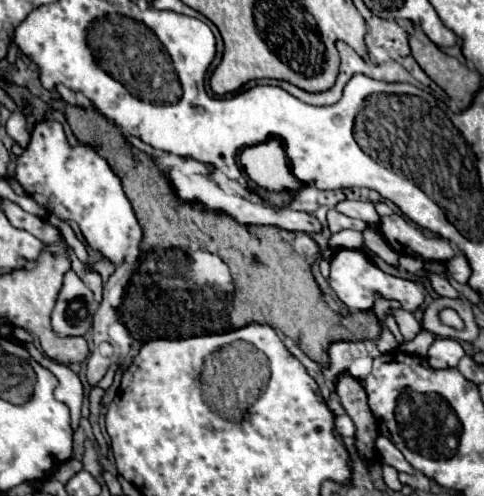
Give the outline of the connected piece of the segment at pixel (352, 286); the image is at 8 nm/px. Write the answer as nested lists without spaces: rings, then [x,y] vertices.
[[[337,248],[333,252],[333,258],[331,258],[329,266],[331,266],[331,274],[329,274],[327,282],[333,288],[333,292],[337,294],[337,298],[349,310],[371,310],[373,302],[375,302],[375,296],[381,296],[381,298],[387,298],[387,300],[397,300],[403,306],[403,310],[407,310],[407,312],[415,312],[425,300],[427,290],[425,290],[423,282],[399,278],[399,276],[393,276],[393,274],[385,274],[359,248]]]

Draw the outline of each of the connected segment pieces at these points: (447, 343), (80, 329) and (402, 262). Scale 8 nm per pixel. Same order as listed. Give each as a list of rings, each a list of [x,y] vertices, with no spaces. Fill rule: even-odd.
[[[435,340],[429,348],[427,360],[433,368],[445,370],[445,368],[455,368],[463,356],[465,356],[465,352],[459,346],[459,342],[455,342],[455,340]]]
[[[69,270],[63,280],[63,288],[57,296],[57,304],[51,312],[51,328],[63,338],[85,336],[91,328],[93,314],[97,312],[97,302],[93,292],[83,284],[83,280]]]
[[[399,256],[399,266],[405,268],[409,274],[417,274],[423,268],[423,260],[417,256]]]

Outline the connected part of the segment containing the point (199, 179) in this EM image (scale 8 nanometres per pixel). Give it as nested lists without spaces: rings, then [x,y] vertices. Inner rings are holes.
[[[169,168],[167,178],[169,178],[169,184],[171,184],[175,196],[181,202],[201,204],[205,210],[211,210],[211,212],[217,212],[217,214],[227,214],[243,226],[279,226],[279,228],[285,228],[285,230],[309,232],[309,234],[315,234],[315,232],[321,230],[319,220],[315,216],[307,214],[307,212],[295,212],[295,210],[289,210],[289,208],[275,208],[275,206],[269,206],[269,204],[253,204],[253,202],[249,202],[241,196],[223,192],[221,186],[215,180],[211,180],[207,174],[183,174],[177,168]]]

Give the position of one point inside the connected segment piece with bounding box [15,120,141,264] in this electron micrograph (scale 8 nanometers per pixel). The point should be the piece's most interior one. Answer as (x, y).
(75, 184)

